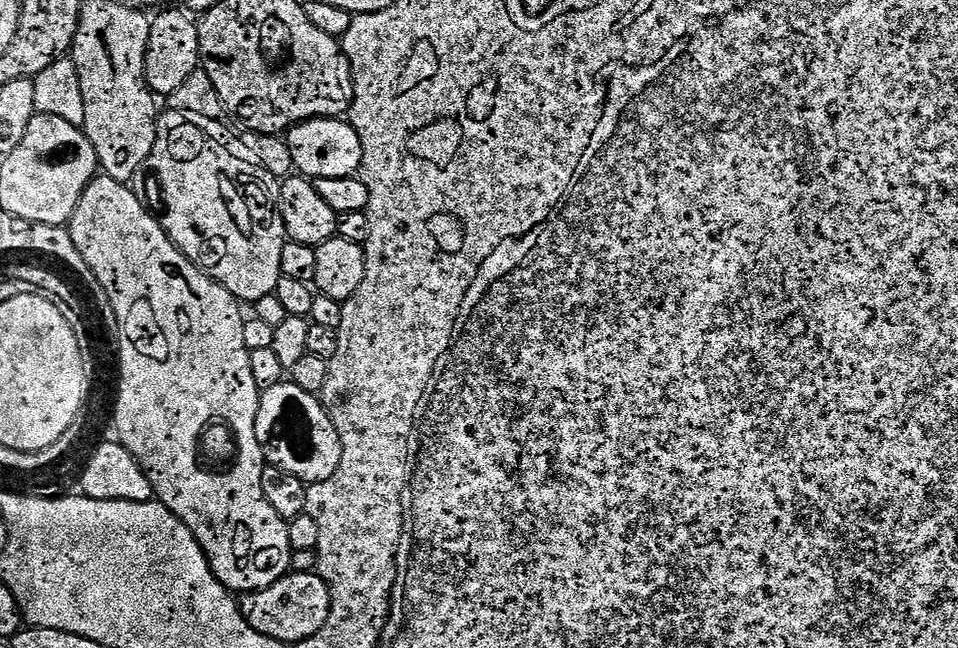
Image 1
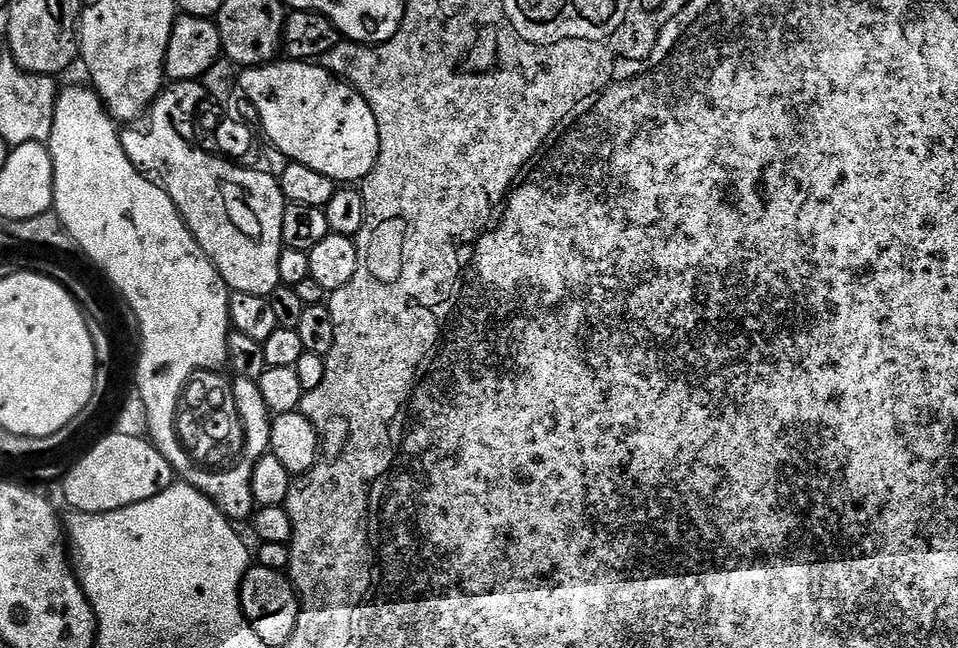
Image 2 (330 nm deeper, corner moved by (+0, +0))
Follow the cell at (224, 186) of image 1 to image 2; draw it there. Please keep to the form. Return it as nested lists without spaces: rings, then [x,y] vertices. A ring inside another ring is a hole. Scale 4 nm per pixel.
[[[196,80],[169,83],[152,101],[144,121],[120,132],[120,141],[135,168],[156,181],[172,199],[201,252],[218,269],[229,289],[267,297],[281,287],[278,258],[284,247],[284,192],[273,173],[271,176],[256,168],[244,168],[248,166],[192,148],[188,141],[192,128],[184,121],[184,112],[205,96],[203,83]]]

